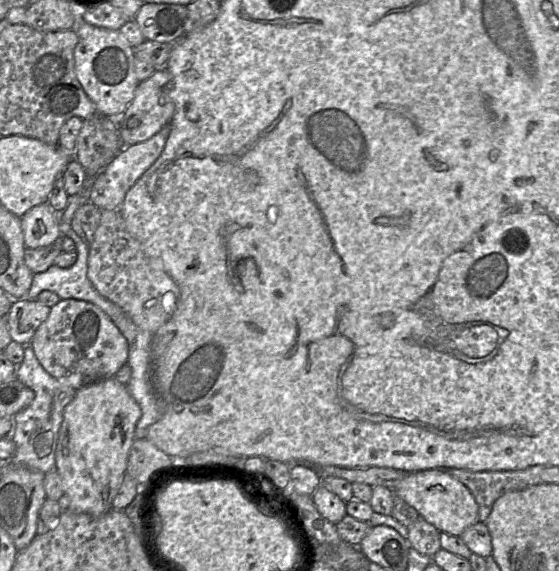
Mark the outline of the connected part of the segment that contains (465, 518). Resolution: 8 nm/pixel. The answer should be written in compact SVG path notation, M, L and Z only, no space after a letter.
M429 469L418 472L410 472L404 475L393 489L395 496L401 498L413 507L425 521L432 524L438 531L454 536L461 536L470 526L479 522L479 506L469 489L460 481L452 477L443 469Z

